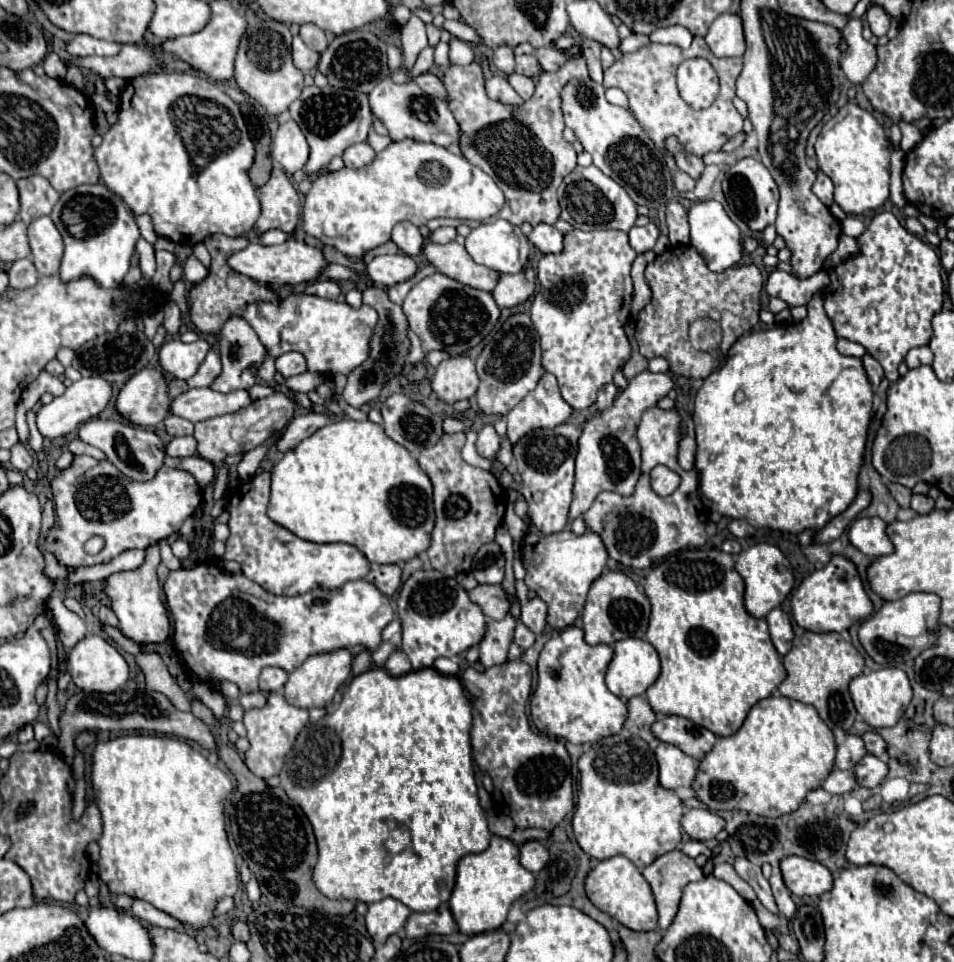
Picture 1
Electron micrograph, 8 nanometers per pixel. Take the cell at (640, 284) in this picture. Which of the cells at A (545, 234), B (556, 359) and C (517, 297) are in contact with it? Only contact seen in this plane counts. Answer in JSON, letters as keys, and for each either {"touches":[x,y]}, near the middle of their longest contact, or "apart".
{"A":"apart","B":{"touches":[632,285]},"C":"apart"}

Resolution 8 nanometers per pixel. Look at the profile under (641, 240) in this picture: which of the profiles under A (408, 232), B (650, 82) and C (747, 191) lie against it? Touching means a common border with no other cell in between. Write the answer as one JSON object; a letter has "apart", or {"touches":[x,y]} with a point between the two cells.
{"A":"apart","B":"apart","C":"apart"}

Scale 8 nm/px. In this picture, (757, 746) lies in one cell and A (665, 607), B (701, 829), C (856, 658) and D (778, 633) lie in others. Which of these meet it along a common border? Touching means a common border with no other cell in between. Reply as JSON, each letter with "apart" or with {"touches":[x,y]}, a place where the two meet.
{"A":{"touches":[745,717]},"B":{"touches":[708,808]},"C":{"touches":[806,703]},"D":"apart"}

